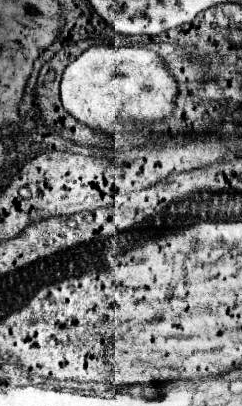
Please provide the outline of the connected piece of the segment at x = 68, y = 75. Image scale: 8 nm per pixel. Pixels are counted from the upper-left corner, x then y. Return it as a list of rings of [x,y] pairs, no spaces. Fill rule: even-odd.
[[[92,46],[66,66],[60,82],[60,96],[62,106],[74,118],[92,128],[106,130],[118,140],[128,134],[124,122],[154,122],[172,112],[176,80],[152,50]]]

